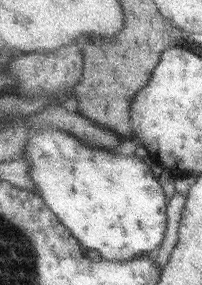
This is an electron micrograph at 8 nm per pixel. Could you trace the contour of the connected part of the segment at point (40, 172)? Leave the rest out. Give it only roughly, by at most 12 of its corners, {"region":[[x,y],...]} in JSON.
{"region":[[64,129],[28,133],[50,210],[102,259],[156,254],[152,163]]}

